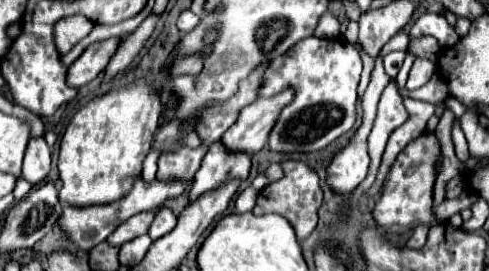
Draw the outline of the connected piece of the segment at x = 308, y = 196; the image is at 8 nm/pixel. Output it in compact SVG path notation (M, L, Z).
M296 160L282 162L282 168L284 168L286 176L282 180L278 180L278 182L268 184L264 190L260 190L254 214L270 214L270 212L274 212L274 214L284 216L292 224L292 228L296 230L298 240L302 242L304 238L310 236L310 232L316 228L316 222L318 222L318 208L322 206L320 178L316 176L314 170L310 170L306 164L296 162Z

